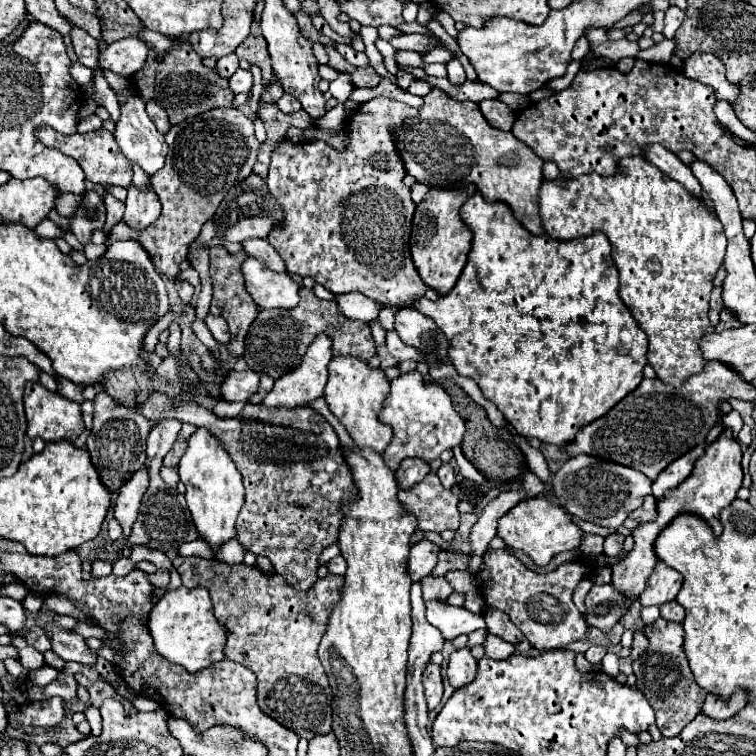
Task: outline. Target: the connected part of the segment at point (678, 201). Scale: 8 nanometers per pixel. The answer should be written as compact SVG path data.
M632 157L624 159L622 167L610 177L580 175L574 179L560 177L556 181L544 181L540 187L540 215L546 233L554 239L570 241L598 231L610 239L612 257L620 271L620 299L646 331L650 341L646 357L662 383L678 389L690 375L704 371L706 359L702 359L700 339L710 331L710 293L714 289L716 271L722 267L726 255L722 223L718 223L718 217L706 203L700 203L700 199L692 197L678 181L670 179L642 157Z

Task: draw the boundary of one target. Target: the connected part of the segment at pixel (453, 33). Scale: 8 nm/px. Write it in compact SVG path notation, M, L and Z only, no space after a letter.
M445 11L439 12L437 19L451 37L455 38L458 35L459 31L455 28L455 21L448 13Z

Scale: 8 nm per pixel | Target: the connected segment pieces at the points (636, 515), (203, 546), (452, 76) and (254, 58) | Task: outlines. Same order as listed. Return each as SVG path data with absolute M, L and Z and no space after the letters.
M648 495L648 497L644 499L644 505L630 513L630 519L638 519L638 521L642 521L642 523L654 521L654 519L656 519L656 499L654 499L654 495Z
M196 539L196 541L184 543L184 545L180 547L180 555L184 555L184 557L188 557L188 555L198 555L198 557L210 559L210 557L212 557L212 549L210 549L210 545L208 545L206 541Z
M452 59L450 63L446 63L446 69L448 69L448 79L456 85L464 83L466 81L466 73L464 73L464 67L460 65L458 59Z
M256 21L252 23L250 37L236 49L236 55L240 59L246 59L248 63L256 63L262 69L264 85L272 79L272 67L270 67L270 57L268 57L268 51L266 51L266 41L262 39L260 25Z

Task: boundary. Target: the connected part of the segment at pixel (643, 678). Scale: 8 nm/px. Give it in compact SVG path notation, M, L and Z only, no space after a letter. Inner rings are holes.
M660 617L654 625L646 627L646 637L650 639L648 651L632 663L634 675L638 679L636 687L646 695L648 703L656 711L656 725L660 733L664 737L674 737L700 713L708 693L702 687L698 687L688 667L688 659L682 647L684 629L680 623L672 623Z

